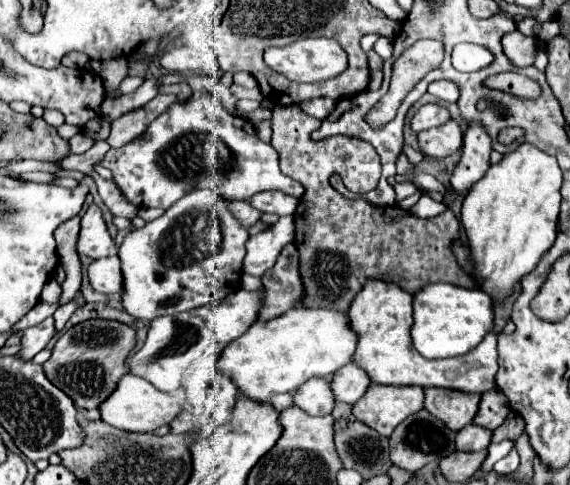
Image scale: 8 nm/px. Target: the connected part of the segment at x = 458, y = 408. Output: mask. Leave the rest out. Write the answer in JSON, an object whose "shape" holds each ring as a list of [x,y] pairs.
{"shape":[[[427,388],[425,390],[425,408],[441,418],[451,430],[461,430],[473,422],[477,414],[481,394],[469,394],[447,388]]]}

